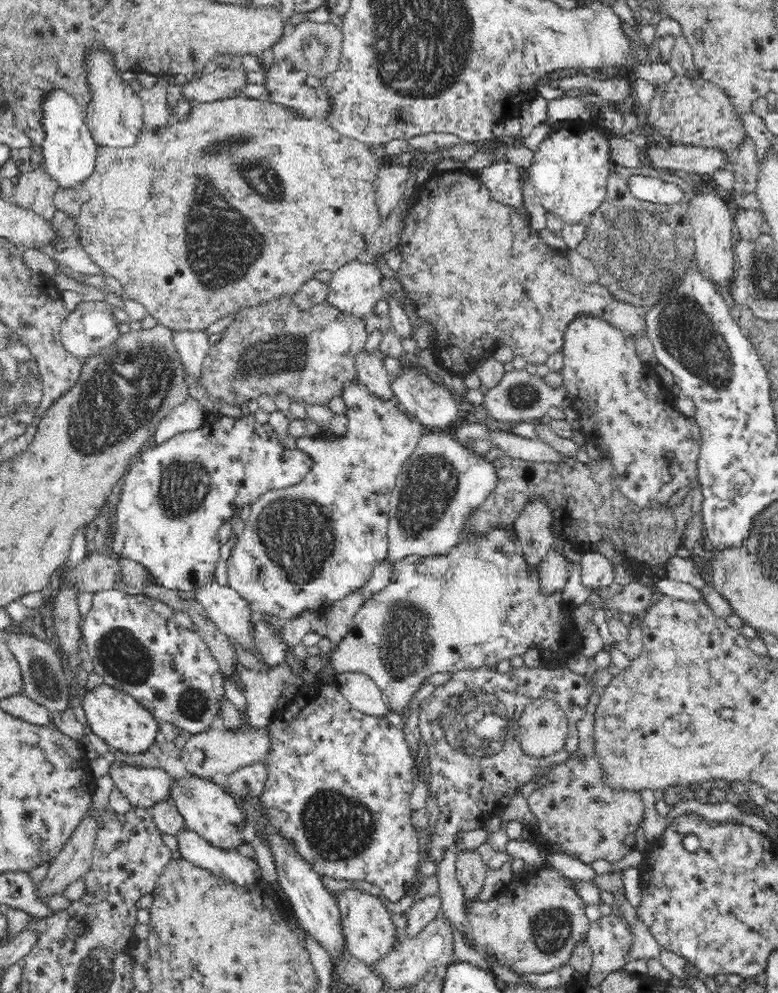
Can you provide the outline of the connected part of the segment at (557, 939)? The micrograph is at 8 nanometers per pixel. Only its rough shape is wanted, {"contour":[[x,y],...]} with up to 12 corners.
{"contour":[[552,862],[467,915],[475,948],[521,976],[568,965],[591,925]]}

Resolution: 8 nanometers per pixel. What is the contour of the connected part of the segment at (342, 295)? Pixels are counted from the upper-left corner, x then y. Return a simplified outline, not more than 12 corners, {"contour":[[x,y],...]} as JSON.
{"contour":[[362,259],[332,274],[326,303],[363,319],[382,300],[381,272]]}

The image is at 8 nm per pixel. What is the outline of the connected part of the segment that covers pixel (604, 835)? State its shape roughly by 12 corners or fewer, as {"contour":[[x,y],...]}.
{"contour":[[574,756],[528,798],[539,840],[584,864],[622,860],[641,793]]}

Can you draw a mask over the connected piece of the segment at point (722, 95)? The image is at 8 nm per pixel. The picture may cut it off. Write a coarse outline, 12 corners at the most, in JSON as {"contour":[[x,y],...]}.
{"contour":[[676,75],[654,88],[661,141],[738,151],[742,114],[719,85]]}

